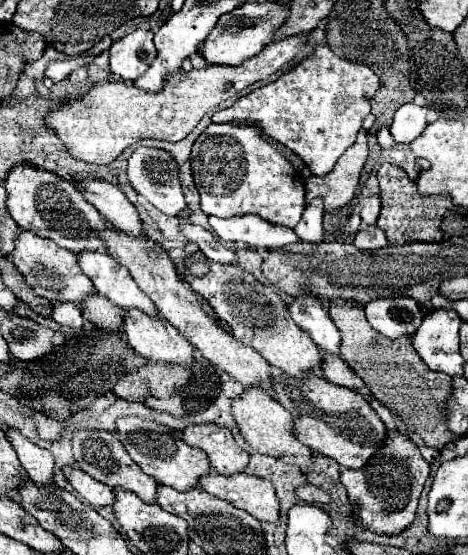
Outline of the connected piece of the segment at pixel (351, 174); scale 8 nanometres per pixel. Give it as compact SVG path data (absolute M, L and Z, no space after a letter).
M361 129L357 141L343 153L343 157L337 161L331 173L327 173L325 177L311 177L305 183L307 203L313 197L323 197L325 211L347 205L355 195L367 155L369 155L367 129Z

